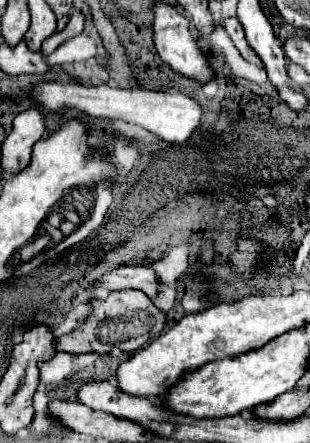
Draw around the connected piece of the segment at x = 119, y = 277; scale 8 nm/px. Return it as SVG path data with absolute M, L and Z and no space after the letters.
M125 265L125 267L111 269L97 283L93 283L93 287L103 287L103 289L109 289L109 291L139 289L139 291L143 291L151 299L159 291L157 289L155 271L151 271L145 265Z

